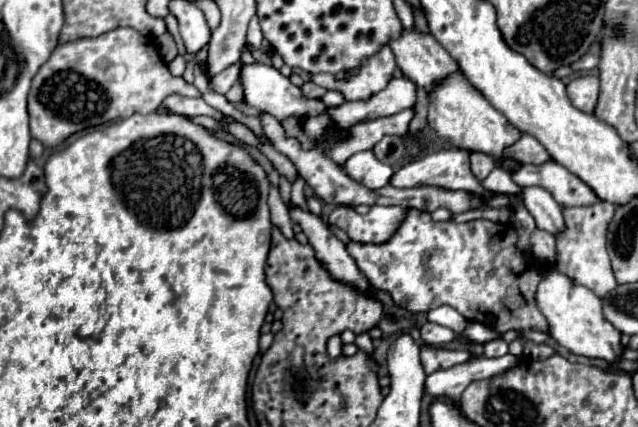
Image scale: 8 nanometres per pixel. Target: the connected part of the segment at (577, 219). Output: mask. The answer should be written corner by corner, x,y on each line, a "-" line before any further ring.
599,201
591,207
569,207
563,209
565,215
565,233
557,235
557,261
553,263
561,273
569,275
577,285
589,287
597,297
603,297
613,287
617,287
617,281
611,271
609,255
605,251
605,235
607,225
613,217
615,205
609,201

